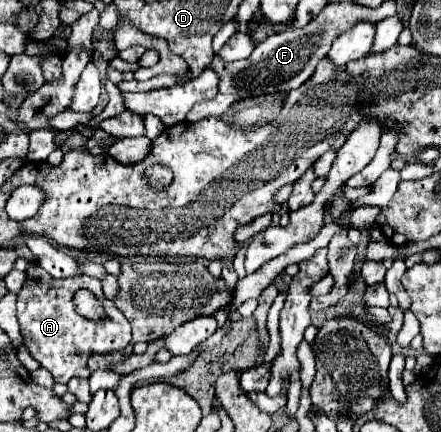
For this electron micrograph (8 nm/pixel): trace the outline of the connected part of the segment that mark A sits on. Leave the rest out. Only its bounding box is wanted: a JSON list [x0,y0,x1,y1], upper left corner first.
[17,261,131,383]

